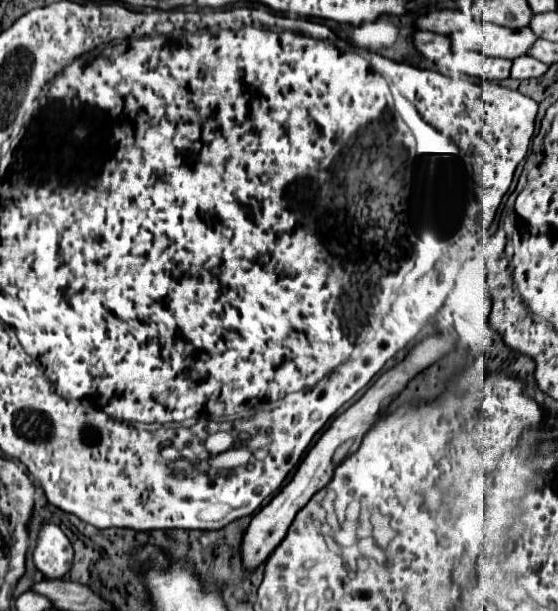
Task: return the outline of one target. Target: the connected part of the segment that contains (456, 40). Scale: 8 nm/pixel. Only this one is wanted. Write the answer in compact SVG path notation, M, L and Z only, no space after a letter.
M479 19L477 25L455 31L449 35L451 47L457 49L475 49L489 57L515 59L527 55L529 47L537 39L529 27L525 29L507 29L497 27L489 21Z

